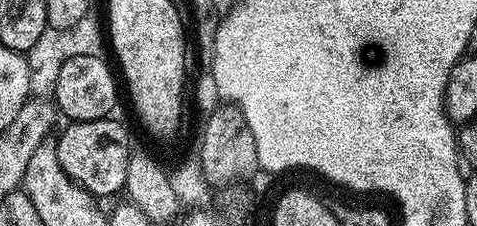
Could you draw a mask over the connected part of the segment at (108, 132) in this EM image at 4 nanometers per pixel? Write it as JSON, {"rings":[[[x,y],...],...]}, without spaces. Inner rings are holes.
{"rings":[[[78,120],[75,122],[65,123],[65,128],[59,129],[58,135],[54,140],[54,149],[57,154],[58,163],[62,166],[62,170],[76,184],[83,187],[89,194],[95,198],[102,196],[112,196],[116,191],[123,189],[126,182],[127,160],[130,153],[130,145],[128,146],[128,132],[123,128],[124,124],[119,120]]]}

